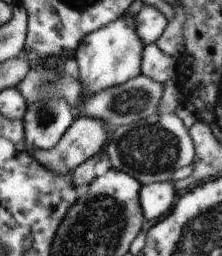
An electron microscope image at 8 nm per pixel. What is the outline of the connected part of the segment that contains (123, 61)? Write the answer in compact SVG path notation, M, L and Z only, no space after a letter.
M122 16L107 27L100 28L83 38L76 52L73 53L79 66L80 99L85 102L108 88L125 84L131 78L142 74L140 66L143 51L144 46L136 35L134 17L131 16Z

